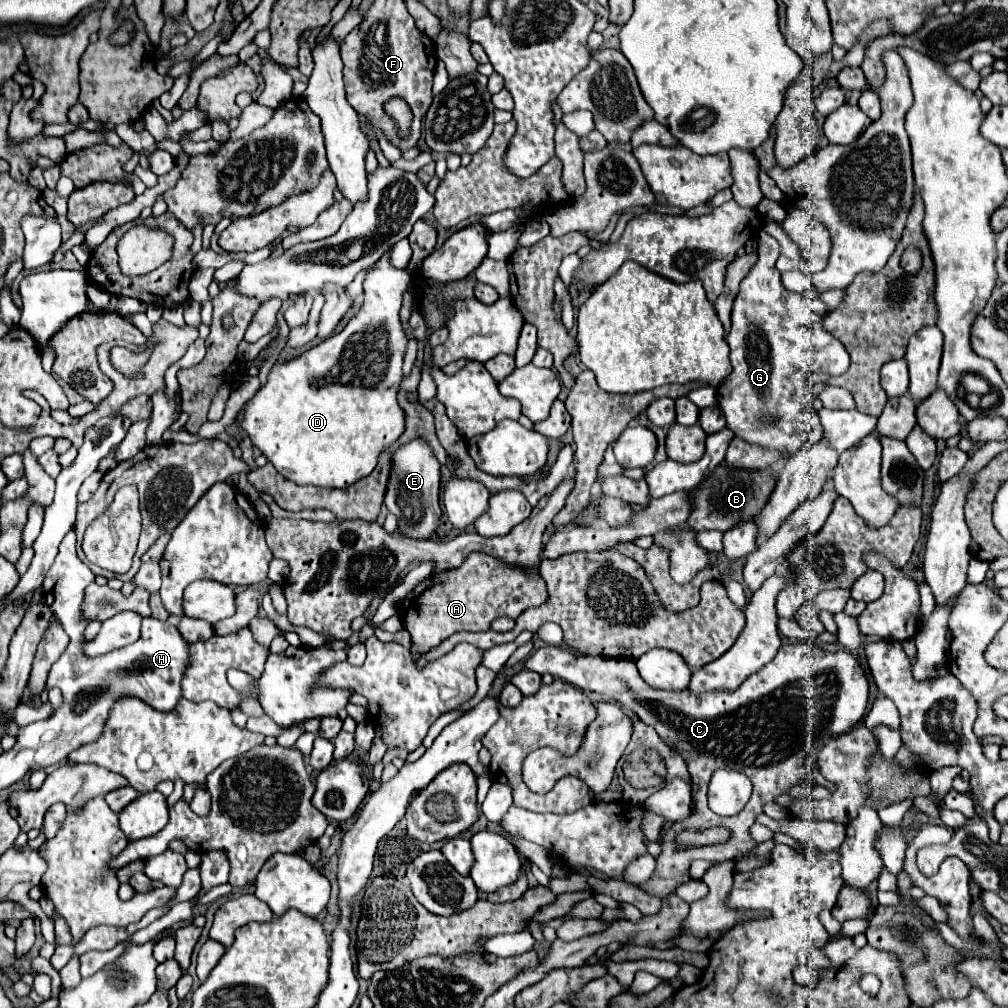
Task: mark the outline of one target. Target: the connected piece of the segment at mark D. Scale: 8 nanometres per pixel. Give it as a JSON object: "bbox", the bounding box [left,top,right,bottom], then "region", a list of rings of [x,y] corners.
{"bbox":[242,255,410,489],"region":[[[384,255],[364,279],[364,305],[334,337],[308,349],[300,357],[276,363],[266,385],[244,407],[242,427],[252,439],[252,445],[276,467],[278,473],[298,485],[316,485],[342,489],[370,475],[378,463],[378,455],[390,449],[404,433],[404,411],[398,407],[396,391],[402,381],[402,355],[406,351],[406,335],[400,325],[398,311],[402,293],[408,289],[410,275],[398,271]]]}

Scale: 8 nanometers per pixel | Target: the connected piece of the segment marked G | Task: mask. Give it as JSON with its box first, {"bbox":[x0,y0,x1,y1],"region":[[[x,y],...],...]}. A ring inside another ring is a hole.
{"bbox":[718,231,850,457],"region":[[[760,231],[758,261],[742,279],[740,291],[734,299],[732,327],[730,327],[730,333],[726,335],[726,341],[730,345],[730,363],[734,371],[726,379],[726,383],[722,383],[718,389],[718,405],[724,411],[728,427],[738,437],[750,443],[760,443],[762,447],[768,447],[768,449],[778,449],[784,453],[784,457],[788,457],[810,441],[810,429],[812,429],[812,443],[822,439],[822,425],[818,419],[818,411],[810,403],[806,377],[812,371],[826,371],[830,377],[842,375],[848,369],[850,357],[844,345],[824,329],[822,315],[816,315],[808,307],[806,297],[800,293],[792,293],[782,285],[780,271],[774,267],[778,257],[780,257],[778,241],[770,237],[766,231]],[[764,413],[776,415],[778,419],[772,423],[760,423]]]}

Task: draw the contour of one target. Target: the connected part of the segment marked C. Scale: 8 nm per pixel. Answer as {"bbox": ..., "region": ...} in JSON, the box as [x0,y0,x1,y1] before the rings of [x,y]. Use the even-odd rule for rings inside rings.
{"bbox":[524,643,868,899],"region":[[[808,643],[782,645],[776,657],[760,671],[750,675],[734,693],[712,691],[698,697],[690,691],[670,693],[650,687],[640,677],[636,661],[632,659],[580,655],[572,653],[568,647],[540,647],[526,659],[524,667],[540,675],[550,673],[552,677],[558,677],[574,687],[620,703],[626,711],[636,713],[640,721],[654,727],[656,733],[684,757],[694,787],[694,811],[684,821],[672,823],[664,829],[660,841],[662,851],[656,857],[656,869],[652,877],[644,885],[640,885],[642,891],[660,899],[672,895],[678,885],[692,881],[688,869],[694,859],[734,861],[748,857],[752,849],[758,847],[748,829],[754,823],[756,815],[762,813],[764,803],[772,801],[776,795],[782,795],[798,781],[806,779],[806,743],[850,731],[864,715],[868,703],[868,681],[858,659],[848,651],[824,653]],[[722,767],[746,773],[754,785],[750,803],[732,819],[720,819],[718,815],[712,815],[706,805],[708,779],[712,777],[714,769]],[[716,825],[724,825],[732,831],[728,843],[698,847],[692,851],[676,851],[676,847],[672,847],[676,831],[708,829]]]}

